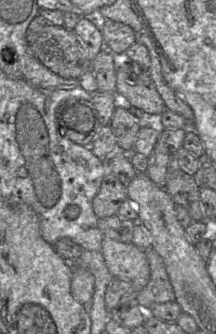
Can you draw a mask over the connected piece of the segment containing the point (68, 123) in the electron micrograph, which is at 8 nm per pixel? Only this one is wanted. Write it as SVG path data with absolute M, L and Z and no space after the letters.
M70 98L56 110L57 129L61 136L89 147L101 124L91 101Z

